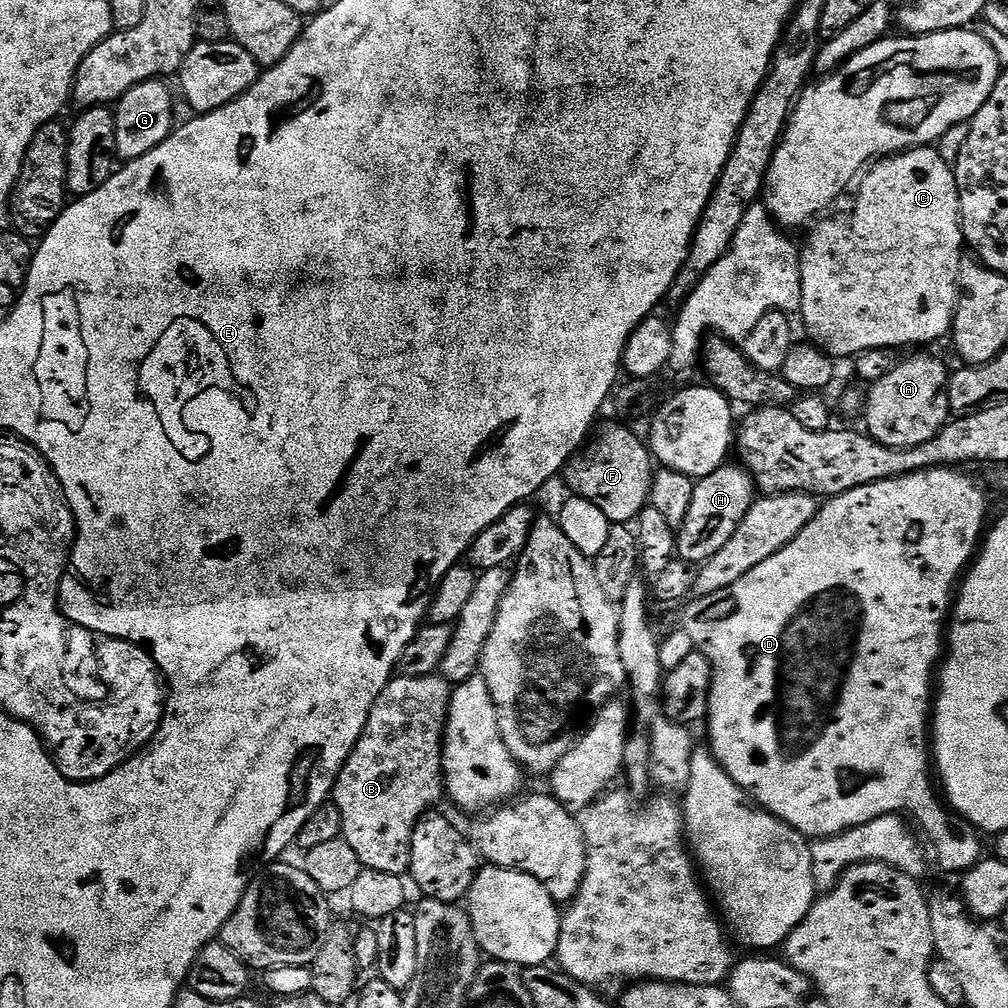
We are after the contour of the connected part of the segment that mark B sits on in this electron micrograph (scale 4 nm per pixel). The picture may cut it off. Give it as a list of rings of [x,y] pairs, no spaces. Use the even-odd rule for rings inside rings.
[[[440,674],[422,678],[397,675],[389,680],[368,711],[368,719],[359,729],[359,739],[348,761],[339,765],[335,773],[330,800],[341,814],[342,838],[353,848],[354,854],[358,854],[364,868],[404,876],[409,871],[411,838],[416,824],[425,812],[433,811],[440,796],[442,800],[445,795],[444,729],[448,723],[448,704],[453,689],[448,688],[442,677]]]

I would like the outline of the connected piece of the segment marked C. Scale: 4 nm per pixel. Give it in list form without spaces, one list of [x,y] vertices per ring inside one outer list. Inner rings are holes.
[[[925,146],[922,148],[910,148],[906,152],[898,152],[895,156],[889,156],[887,158],[881,159],[879,162],[873,163],[871,165],[870,171],[867,173],[868,181],[860,188],[860,193],[856,196],[856,205],[852,208],[852,217],[849,218],[845,224],[839,224],[836,220],[828,220],[829,218],[824,218],[819,221],[811,229],[812,233],[808,236],[808,245],[802,248],[802,259],[800,262],[800,277],[802,278],[802,302],[798,309],[799,315],[804,315],[804,324],[808,327],[808,332],[813,341],[823,351],[827,352],[829,356],[833,358],[841,358],[840,356],[849,356],[849,358],[855,358],[863,352],[868,352],[870,350],[878,350],[879,347],[894,347],[901,350],[907,349],[907,344],[928,344],[931,340],[940,340],[949,335],[952,331],[952,320],[956,316],[956,306],[958,303],[958,293],[960,291],[960,262],[965,259],[966,256],[966,241],[964,238],[964,225],[960,223],[960,191],[956,185],[956,174],[953,165],[947,164],[942,158],[942,154],[932,146]]]

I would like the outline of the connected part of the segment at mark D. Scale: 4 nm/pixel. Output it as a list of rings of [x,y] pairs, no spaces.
[[[955,467],[927,468],[909,476],[858,486],[841,496],[825,499],[815,518],[805,526],[802,534],[798,534],[798,538],[794,538],[794,542],[778,550],[778,554],[766,558],[766,562],[754,566],[754,570],[738,578],[734,586],[712,596],[693,599],[693,604],[685,610],[682,620],[686,634],[694,638],[699,652],[712,664],[712,690],[706,717],[709,740],[707,743],[716,755],[716,761],[755,803],[795,828],[805,838],[837,836],[874,818],[907,813],[907,808],[916,816],[932,816],[937,811],[936,836],[940,839],[941,850],[948,852],[944,860],[948,863],[949,870],[957,874],[966,873],[980,863],[982,836],[979,831],[969,831],[963,823],[953,819],[949,809],[940,808],[939,802],[932,797],[934,776],[929,764],[930,701],[934,696],[934,673],[942,656],[940,635],[943,632],[945,635],[946,632],[954,589],[981,543],[982,533],[985,531],[984,515],[988,512],[988,500],[984,497],[983,490],[964,472],[967,471],[957,470]]]

